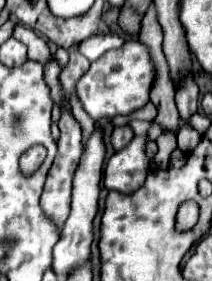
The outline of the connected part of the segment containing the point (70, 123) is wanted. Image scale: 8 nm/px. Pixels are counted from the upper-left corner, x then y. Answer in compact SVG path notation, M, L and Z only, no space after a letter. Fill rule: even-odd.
M62 112L58 126L60 126L58 154L54 158L54 164L52 164L50 172L48 172L40 204L42 204L44 214L54 222L54 226L60 232L64 228L64 222L66 222L68 210L70 210L70 202L72 202L72 174L76 172L76 162L80 160L80 154L82 154L82 136L80 136L80 126L78 126L78 122L74 120L74 116L70 112Z

